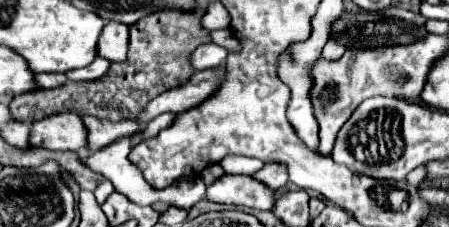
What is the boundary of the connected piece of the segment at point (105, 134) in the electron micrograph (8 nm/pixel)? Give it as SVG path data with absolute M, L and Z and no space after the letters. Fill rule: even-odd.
M81 116L81 118L89 130L87 140L89 140L91 150L101 150L103 146L109 146L111 142L119 138L133 138L135 134L141 134L145 126L145 122L139 122L139 120L111 122L97 116Z

